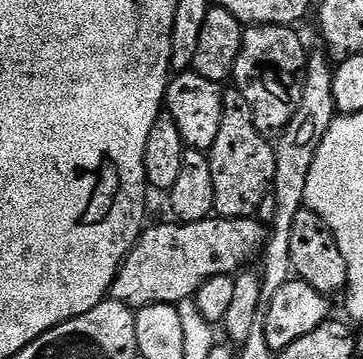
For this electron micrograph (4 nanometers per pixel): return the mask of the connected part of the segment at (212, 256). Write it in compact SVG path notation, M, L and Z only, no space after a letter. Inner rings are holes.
M212 215L197 223L170 223L171 225L155 225L144 228L143 236L131 248L131 254L123 261L123 266L115 276L111 285L110 296L114 300L132 307L148 303L165 303L178 305L180 301L194 298L195 292L203 284L214 277L230 277L238 274L251 260L258 258L263 252L264 242L268 238L268 230L264 222L255 217L229 219Z

